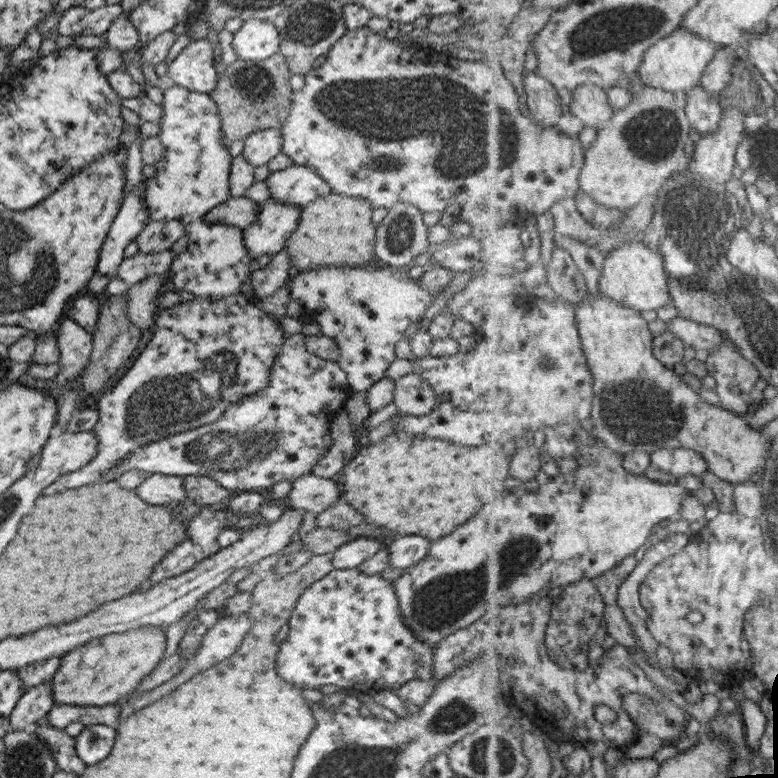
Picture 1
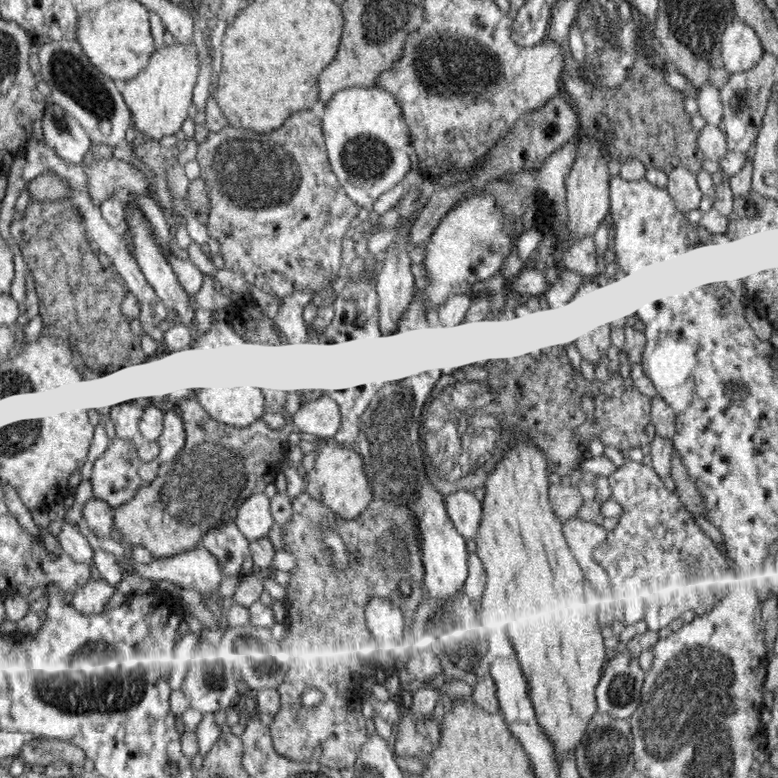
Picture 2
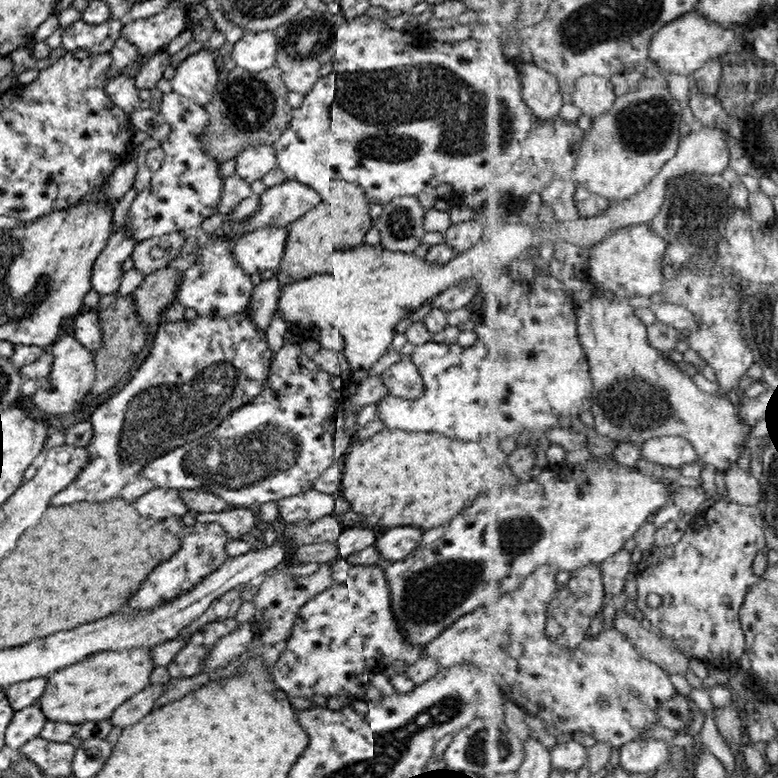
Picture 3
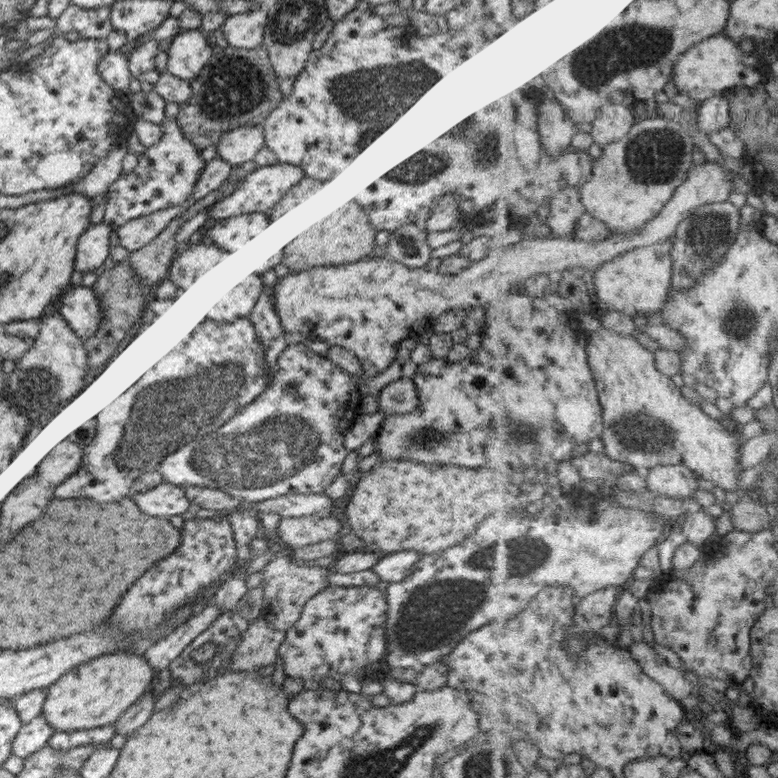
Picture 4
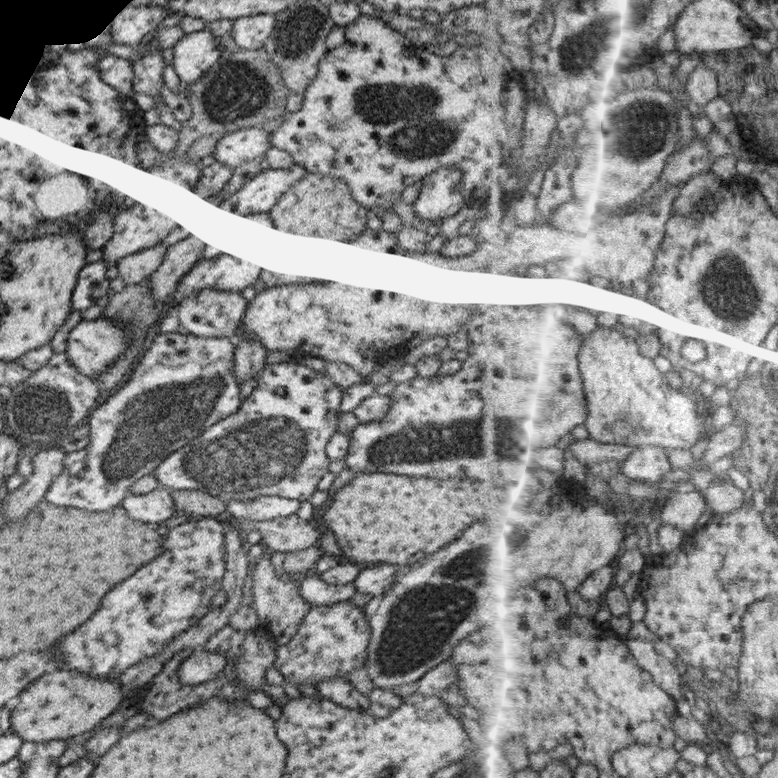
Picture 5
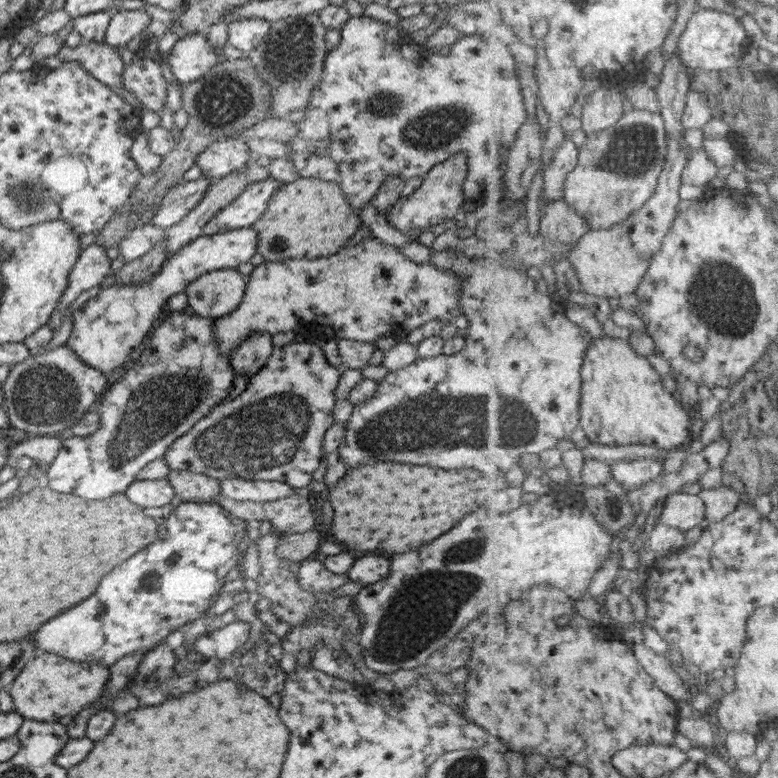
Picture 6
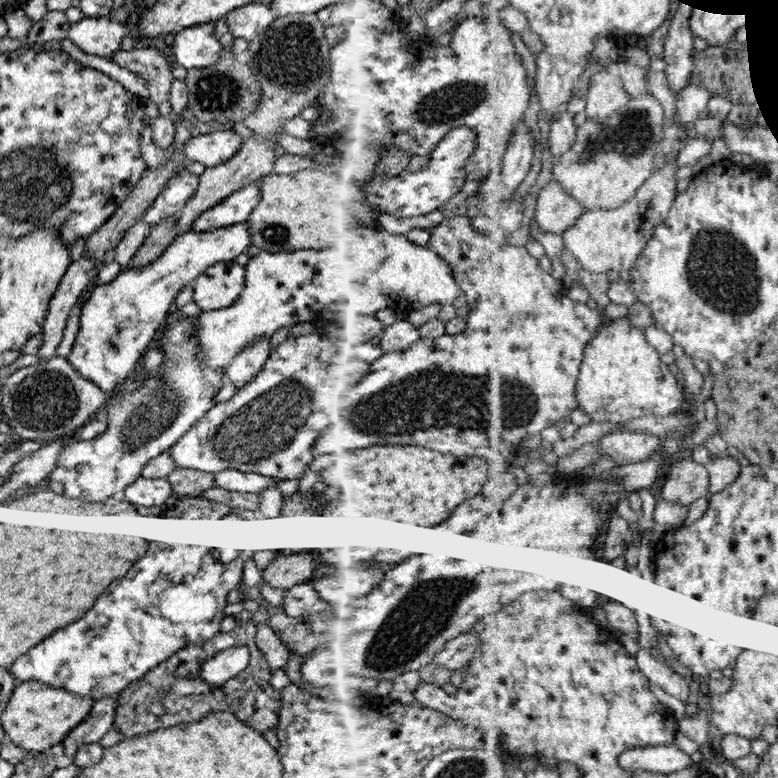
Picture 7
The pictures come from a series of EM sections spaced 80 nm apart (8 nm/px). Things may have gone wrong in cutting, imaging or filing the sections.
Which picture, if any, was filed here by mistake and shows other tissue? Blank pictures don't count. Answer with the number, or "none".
2

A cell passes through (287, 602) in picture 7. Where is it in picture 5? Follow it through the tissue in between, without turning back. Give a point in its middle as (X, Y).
(316, 593)

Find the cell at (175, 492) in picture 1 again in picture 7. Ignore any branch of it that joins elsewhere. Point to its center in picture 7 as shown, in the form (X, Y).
(145, 493)

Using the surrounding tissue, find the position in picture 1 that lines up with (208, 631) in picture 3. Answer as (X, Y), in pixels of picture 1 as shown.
(207, 619)

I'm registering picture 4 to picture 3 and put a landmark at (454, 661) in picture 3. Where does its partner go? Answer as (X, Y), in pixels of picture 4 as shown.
(459, 678)

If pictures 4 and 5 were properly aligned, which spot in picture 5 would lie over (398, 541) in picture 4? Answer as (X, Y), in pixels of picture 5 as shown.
(386, 547)

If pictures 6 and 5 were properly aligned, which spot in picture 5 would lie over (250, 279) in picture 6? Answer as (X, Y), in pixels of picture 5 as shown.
(244, 304)

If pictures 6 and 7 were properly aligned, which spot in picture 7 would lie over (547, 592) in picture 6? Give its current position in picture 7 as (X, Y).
(545, 595)

